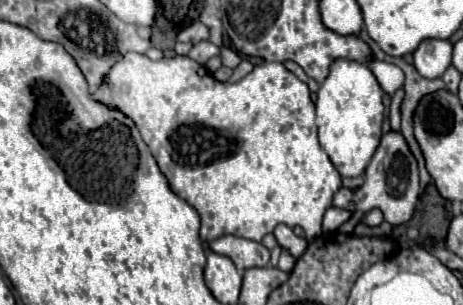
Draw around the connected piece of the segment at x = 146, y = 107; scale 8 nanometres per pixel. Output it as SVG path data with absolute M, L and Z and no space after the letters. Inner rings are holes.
M126 52L124 60L118 60L112 70L104 76L102 84L98 86L96 92L92 92L92 98L100 104L106 104L114 110L120 110L124 116L128 116L130 120L134 120L136 128L140 130L142 140L148 144L152 156L158 162L158 168L162 170L162 174L166 176L172 192L176 196L180 196L182 200L186 200L202 218L202 228L200 228L200 238L204 242L212 242L220 236L226 234L234 234L234 236L242 236L248 240L256 240L260 242L266 234L270 234L276 224L286 224L290 228L300 226L306 234L308 240L314 240L316 236L322 234L322 216L326 212L326 208L332 206L332 198L340 188L340 174L334 168L334 164L330 162L330 158L326 156L326 152L320 148L318 144L318 132L316 132L316 108L314 102L310 98L310 90L308 86L298 80L292 72L288 72L280 62L264 62L260 66L254 66L254 70L244 76L240 82L236 84L222 84L218 82L202 64L190 60L188 56L174 56L174 58L162 58L162 60L150 60L144 54L136 54L136 52Z

